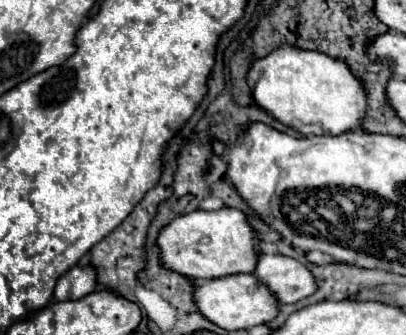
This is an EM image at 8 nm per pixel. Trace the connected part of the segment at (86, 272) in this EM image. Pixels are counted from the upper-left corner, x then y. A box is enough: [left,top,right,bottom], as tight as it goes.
[54,264,96,302]

